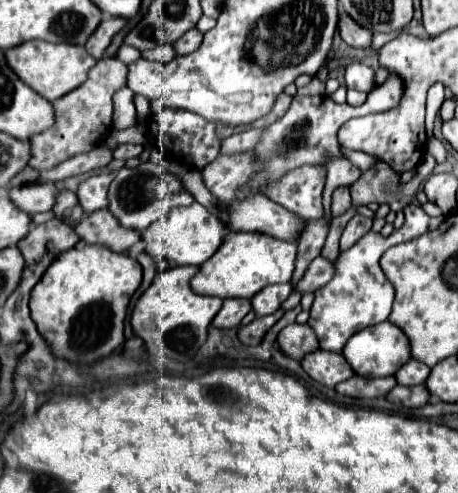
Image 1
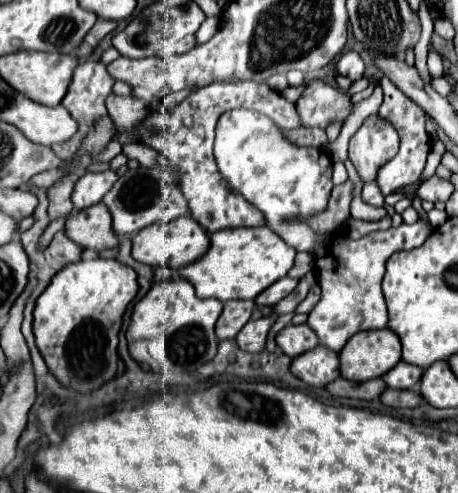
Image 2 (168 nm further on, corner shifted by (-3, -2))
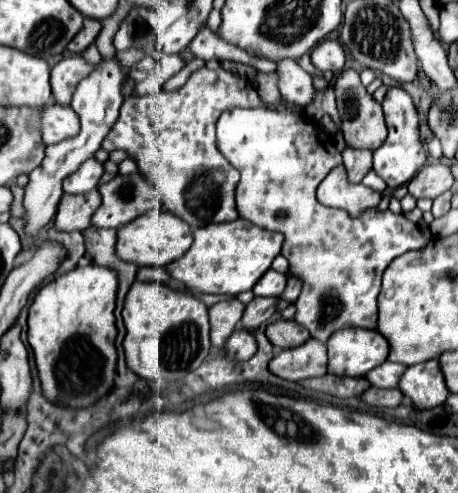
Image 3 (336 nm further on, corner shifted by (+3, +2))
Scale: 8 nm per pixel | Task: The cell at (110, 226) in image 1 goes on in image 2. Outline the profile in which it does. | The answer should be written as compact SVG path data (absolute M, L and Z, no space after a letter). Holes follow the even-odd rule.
M100 202L94 208L72 212L66 220L66 234L82 248L90 248L96 252L116 248L118 236L112 230L112 218L108 208Z

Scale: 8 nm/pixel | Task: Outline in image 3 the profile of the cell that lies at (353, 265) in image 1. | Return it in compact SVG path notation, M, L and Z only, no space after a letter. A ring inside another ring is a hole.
M268 102L250 110L224 112L218 120L216 132L220 152L240 172L240 184L236 188L240 218L270 232L284 234L282 254L290 262L288 276L302 282L294 320L308 328L310 336L320 342L326 342L330 334L348 326L374 330L378 320L376 298L388 262L408 250L420 250L428 244L428 238L422 234L418 224L404 218L404 214L392 214L390 210L380 212L378 208L368 208L358 218L350 218L350 214L342 208L328 208L320 204L316 200L316 188L332 168L342 164L342 154L336 150L332 136L324 132L316 120L290 112L286 102Z

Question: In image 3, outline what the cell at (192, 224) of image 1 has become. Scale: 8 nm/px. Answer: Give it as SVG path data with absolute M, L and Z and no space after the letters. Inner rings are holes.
M154 210L138 216L136 220L128 222L124 228L118 230L116 254L120 256L120 260L128 260L136 266L168 266L172 260L184 256L190 244L192 232L184 220L180 220L168 210Z

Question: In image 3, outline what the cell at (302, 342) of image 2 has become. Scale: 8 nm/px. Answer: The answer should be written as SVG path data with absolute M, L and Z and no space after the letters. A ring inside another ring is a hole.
M276 320L276 322L268 324L266 336L278 350L300 346L310 338L308 330L304 326L300 326L296 320Z

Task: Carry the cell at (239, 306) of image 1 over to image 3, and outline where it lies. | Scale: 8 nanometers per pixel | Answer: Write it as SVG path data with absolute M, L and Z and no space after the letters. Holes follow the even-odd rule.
M238 298L222 300L210 306L210 340L214 348L224 348L228 336L234 332L244 312L244 304Z

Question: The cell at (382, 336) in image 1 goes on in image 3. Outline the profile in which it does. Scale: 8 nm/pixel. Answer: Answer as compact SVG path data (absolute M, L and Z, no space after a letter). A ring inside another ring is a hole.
M344 328L328 342L328 372L336 376L366 376L388 358L388 342L378 330Z

